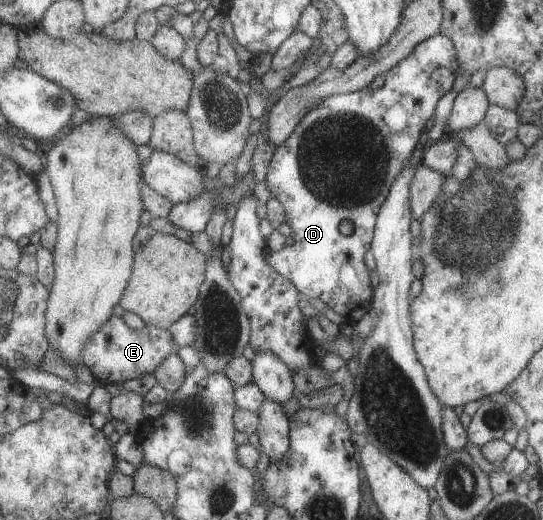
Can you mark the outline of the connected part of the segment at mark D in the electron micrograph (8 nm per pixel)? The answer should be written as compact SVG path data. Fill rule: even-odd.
M437 33L435 36L429 37L417 44L417 46L414 46L403 60L400 60L393 68L387 69L383 74L384 83L380 88L371 89L369 87L363 87L352 93L329 95L319 100L316 105L313 105L301 117L298 125L294 126L293 132L291 132L279 146L276 146L273 151L266 172L266 185L270 190L270 196L276 198L282 204L285 213L284 222L289 225L291 231L290 236L293 239L293 243L288 247L282 247L275 253L266 249L266 261L275 272L278 272L283 278L286 278L291 284L294 284L298 292L305 294L308 299L317 298L317 300L321 300L323 304L326 304L327 308L331 308L337 314L341 314L344 328L357 322L357 320L361 320L361 316L370 309L374 288L371 287L371 283L369 283L370 270L367 269L367 266L363 263L363 254L370 248L379 207L387 196L390 184L394 181L401 167L408 161L410 154L415 150L417 140L419 140L419 134L424 130L427 120L434 115L438 100L447 91L451 90L451 84L453 84L453 80L455 80L457 74L458 60L456 59L456 50L454 49L453 43L448 38ZM343 220L347 220L347 222L351 222L353 225L351 234L347 236L339 232L339 222L343 222Z

